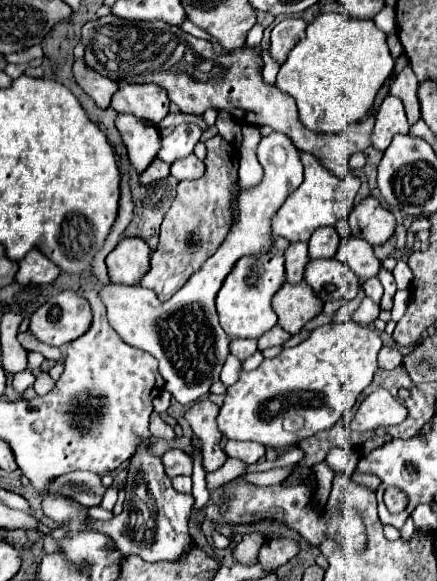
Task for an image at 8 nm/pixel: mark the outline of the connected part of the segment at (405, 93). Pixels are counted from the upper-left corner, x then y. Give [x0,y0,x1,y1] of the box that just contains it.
[389,65,421,125]

